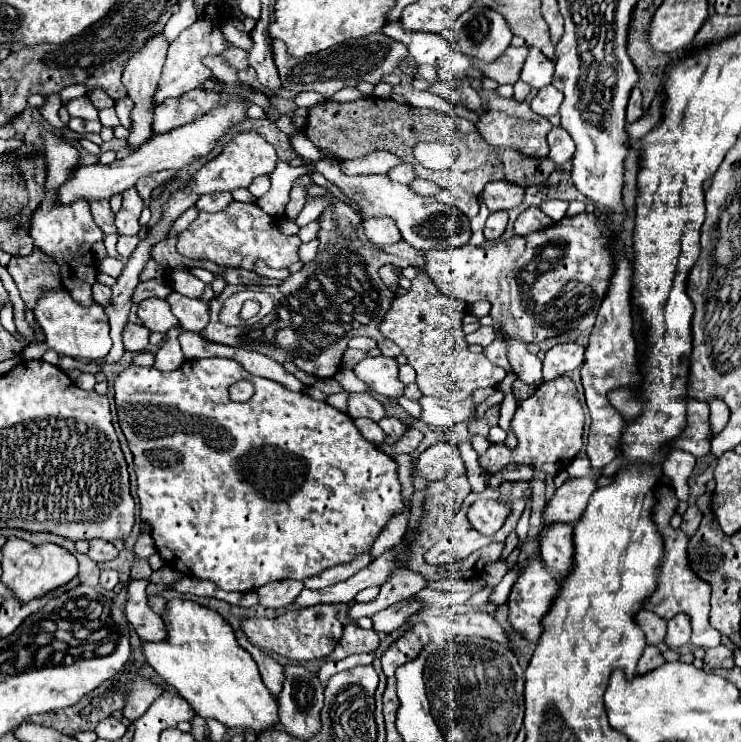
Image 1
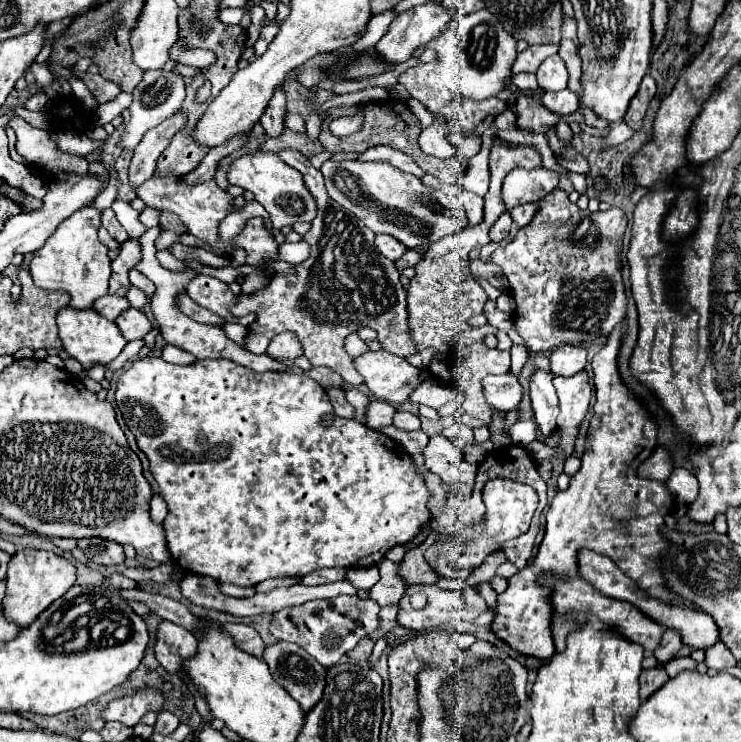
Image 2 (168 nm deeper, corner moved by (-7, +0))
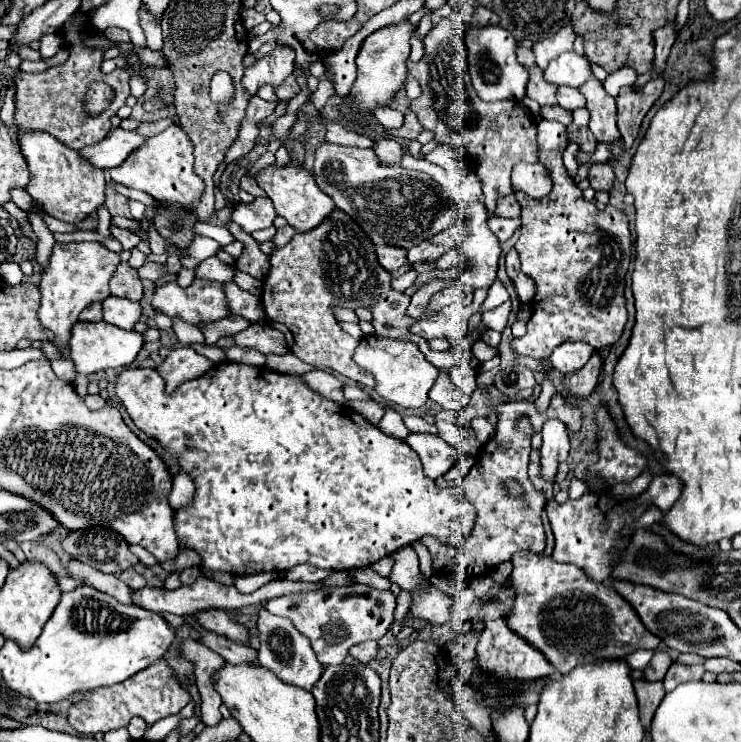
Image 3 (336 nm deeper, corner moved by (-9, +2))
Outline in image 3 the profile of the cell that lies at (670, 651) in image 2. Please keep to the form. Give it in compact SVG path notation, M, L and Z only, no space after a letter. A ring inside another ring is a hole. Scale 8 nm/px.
M656 650L656 652L654 652L654 658L650 660L650 664L648 664L646 670L644 670L646 680L662 680L662 678L666 676L670 664L672 664L670 654L668 654L666 650Z

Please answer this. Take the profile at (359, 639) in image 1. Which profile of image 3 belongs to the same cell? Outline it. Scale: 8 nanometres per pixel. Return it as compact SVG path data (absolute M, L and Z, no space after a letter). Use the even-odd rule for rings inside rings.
M368 640L368 642L364 642L364 644L356 644L356 646L352 646L350 648L350 656L352 658L356 658L358 662L370 662L372 658L376 658L376 642L374 640Z

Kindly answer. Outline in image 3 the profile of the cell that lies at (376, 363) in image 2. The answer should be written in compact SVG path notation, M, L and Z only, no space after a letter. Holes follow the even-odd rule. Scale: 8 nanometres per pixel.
M376 334L364 336L360 340L360 346L354 352L354 362L374 376L374 380L376 380L374 390L386 402L392 402L392 404L398 404L404 408L422 406L428 400L428 390L434 386L434 382L440 374L440 370L422 356L422 352L416 348L416 344L402 342L402 340L388 340L388 338L380 338Z

